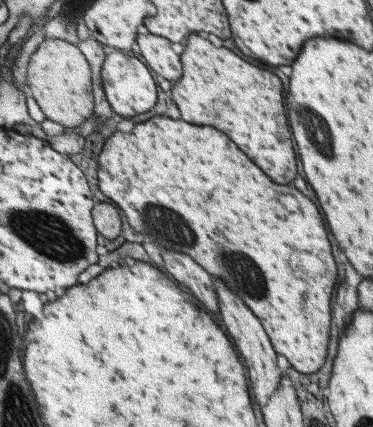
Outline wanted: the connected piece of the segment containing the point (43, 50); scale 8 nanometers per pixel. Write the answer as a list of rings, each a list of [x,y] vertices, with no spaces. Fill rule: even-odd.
[[[48,38],[30,57],[28,64],[30,95],[39,103],[47,119],[64,127],[80,127],[90,115],[95,114],[95,74],[91,63],[79,46],[66,40]]]

